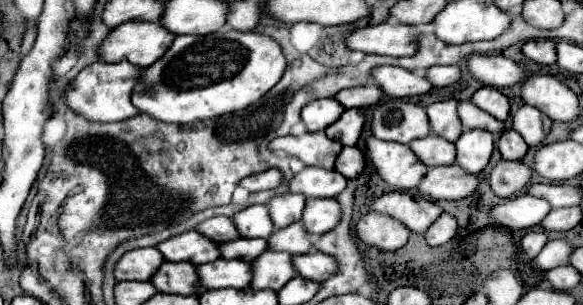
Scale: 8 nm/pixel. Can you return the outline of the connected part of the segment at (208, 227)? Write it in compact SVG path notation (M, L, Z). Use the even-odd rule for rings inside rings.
M212 217L204 223L200 223L196 227L196 231L200 231L202 235L210 237L216 243L226 243L226 241L232 241L232 239L240 239L238 229L234 227L234 221L228 219L228 217Z

